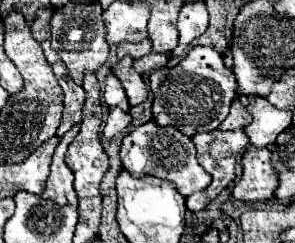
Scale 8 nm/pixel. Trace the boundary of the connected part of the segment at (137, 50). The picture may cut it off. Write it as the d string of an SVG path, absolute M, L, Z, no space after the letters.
M144 39L144 41L140 41L140 43L120 43L120 45L118 45L118 59L122 59L124 55L130 55L130 57L134 57L134 59L140 59L140 57L144 57L150 49L152 49L150 39Z

